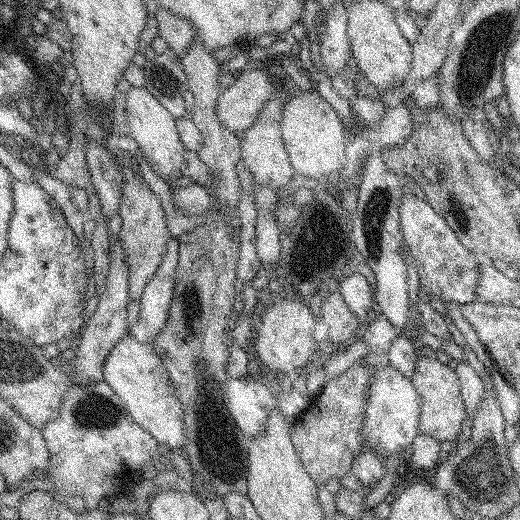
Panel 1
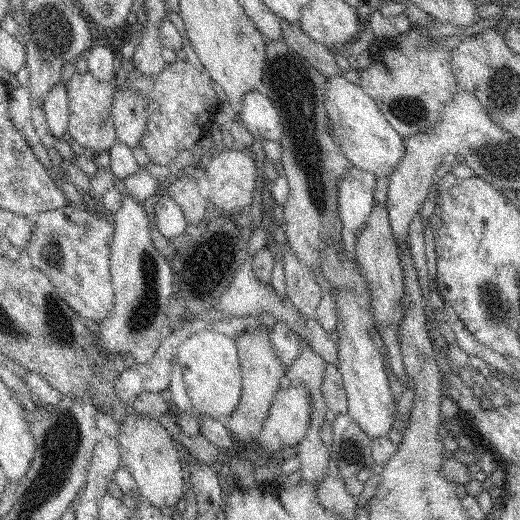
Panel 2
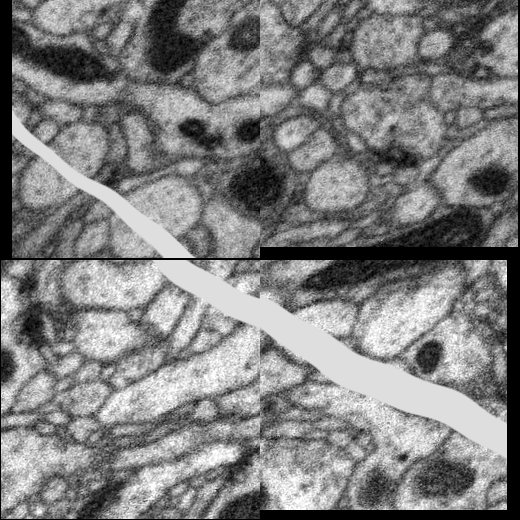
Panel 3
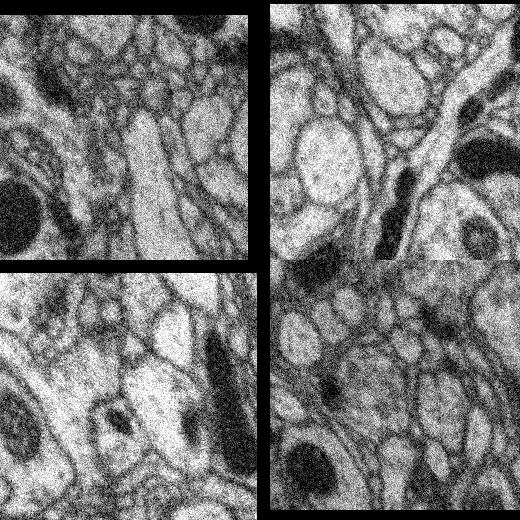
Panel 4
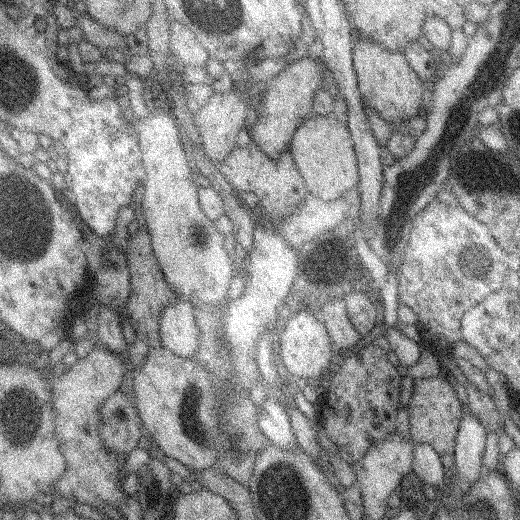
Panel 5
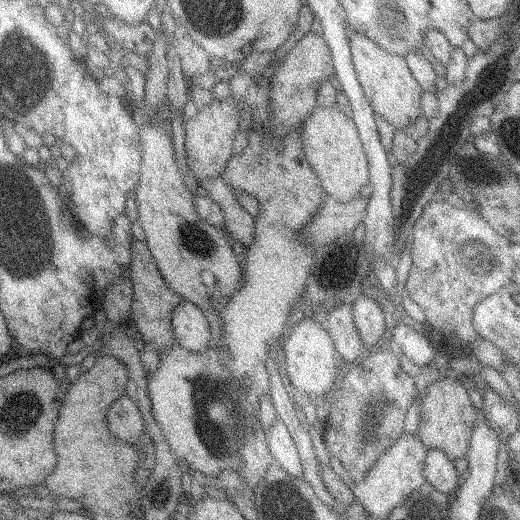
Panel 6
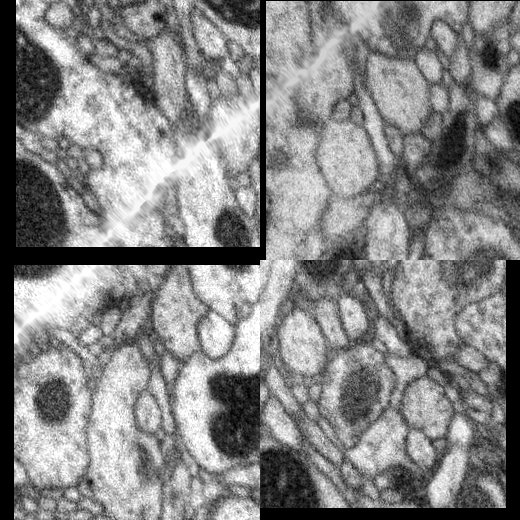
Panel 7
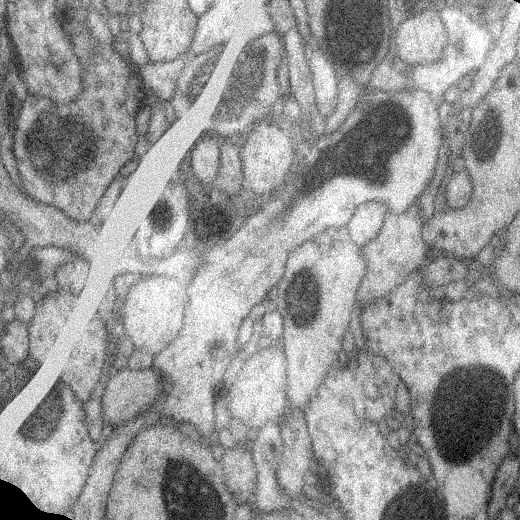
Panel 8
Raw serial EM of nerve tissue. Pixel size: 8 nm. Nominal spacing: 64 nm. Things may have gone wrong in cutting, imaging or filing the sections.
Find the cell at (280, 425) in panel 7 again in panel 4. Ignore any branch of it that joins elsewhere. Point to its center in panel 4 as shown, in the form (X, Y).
(284, 401)

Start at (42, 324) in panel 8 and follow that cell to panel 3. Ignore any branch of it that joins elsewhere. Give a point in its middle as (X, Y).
(78, 152)

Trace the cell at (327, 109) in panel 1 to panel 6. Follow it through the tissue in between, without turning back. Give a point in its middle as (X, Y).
(335, 147)

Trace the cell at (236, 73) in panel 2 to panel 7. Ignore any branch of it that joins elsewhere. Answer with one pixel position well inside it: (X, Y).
(297, 502)

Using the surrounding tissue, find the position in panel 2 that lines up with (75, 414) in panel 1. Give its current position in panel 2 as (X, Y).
(435, 109)

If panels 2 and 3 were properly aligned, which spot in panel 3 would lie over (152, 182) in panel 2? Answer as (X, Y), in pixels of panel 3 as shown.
(325, 110)

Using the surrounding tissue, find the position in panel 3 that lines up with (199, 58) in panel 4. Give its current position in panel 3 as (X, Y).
(45, 361)

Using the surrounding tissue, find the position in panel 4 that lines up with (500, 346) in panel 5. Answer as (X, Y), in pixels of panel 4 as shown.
(512, 338)

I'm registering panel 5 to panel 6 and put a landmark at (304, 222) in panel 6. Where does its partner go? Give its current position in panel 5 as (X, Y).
(294, 220)

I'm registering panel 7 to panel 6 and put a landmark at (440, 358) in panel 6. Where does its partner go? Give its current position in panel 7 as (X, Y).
(416, 356)

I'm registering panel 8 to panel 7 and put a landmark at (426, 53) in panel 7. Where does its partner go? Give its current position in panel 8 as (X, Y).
(13, 359)

